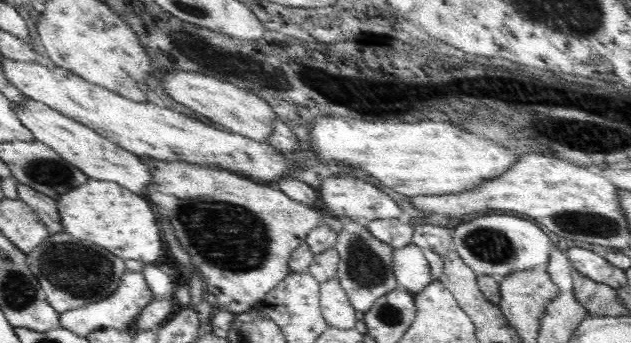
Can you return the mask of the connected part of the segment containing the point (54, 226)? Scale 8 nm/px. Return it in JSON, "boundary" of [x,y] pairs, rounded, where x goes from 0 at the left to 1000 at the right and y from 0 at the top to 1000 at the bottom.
{"boundary":[[[27,528],[27,566],[30,580],[40,586],[62,624],[65,641],[74,653],[79,685],[100,676],[89,615],[89,580],[71,571],[65,557],[30,528]]]}

